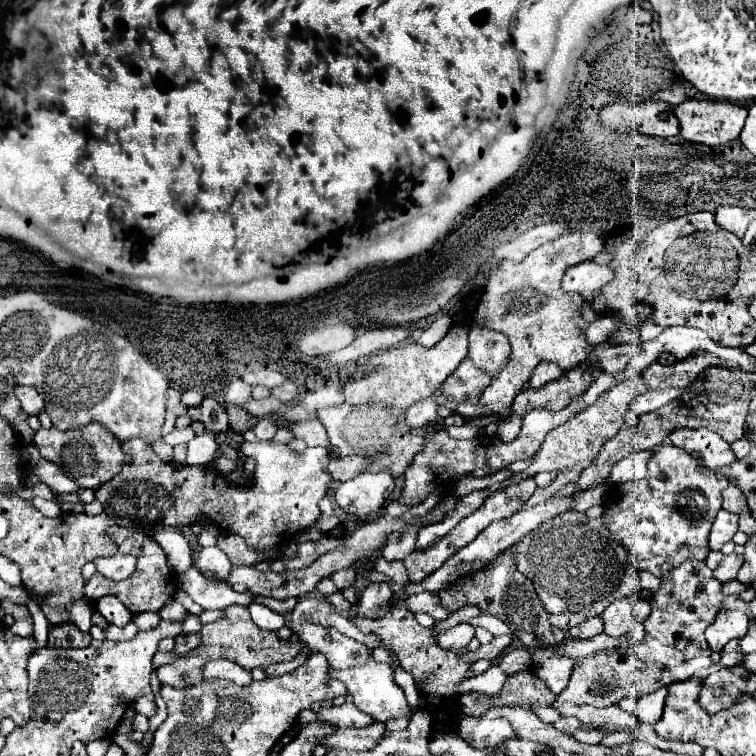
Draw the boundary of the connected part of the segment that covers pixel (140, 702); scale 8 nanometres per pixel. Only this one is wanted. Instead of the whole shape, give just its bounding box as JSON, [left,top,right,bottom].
[132,698,156,718]

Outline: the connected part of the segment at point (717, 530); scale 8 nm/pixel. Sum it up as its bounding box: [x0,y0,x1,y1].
[710,510,738,550]

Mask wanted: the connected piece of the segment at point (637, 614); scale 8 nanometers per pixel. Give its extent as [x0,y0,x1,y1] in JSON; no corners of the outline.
[634,596,650,622]

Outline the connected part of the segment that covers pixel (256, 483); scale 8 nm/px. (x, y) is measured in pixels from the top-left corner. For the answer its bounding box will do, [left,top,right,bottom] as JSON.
[94,438,332,552]

